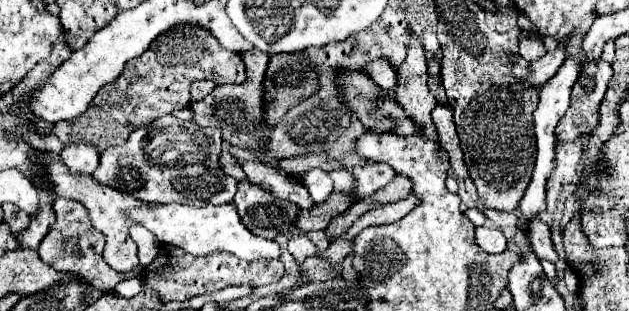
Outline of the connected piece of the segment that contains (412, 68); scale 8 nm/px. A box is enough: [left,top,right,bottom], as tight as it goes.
[394,33,438,141]

